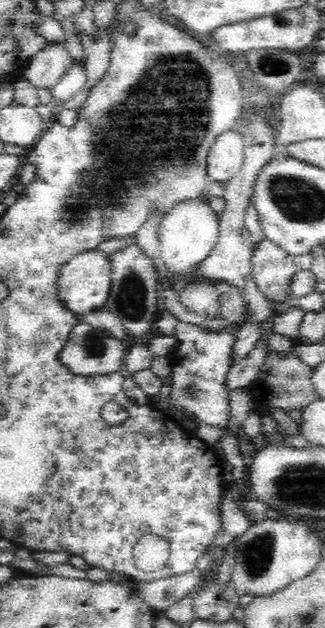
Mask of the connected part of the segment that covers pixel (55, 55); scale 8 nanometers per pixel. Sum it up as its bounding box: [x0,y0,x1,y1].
[23,43,74,88]

